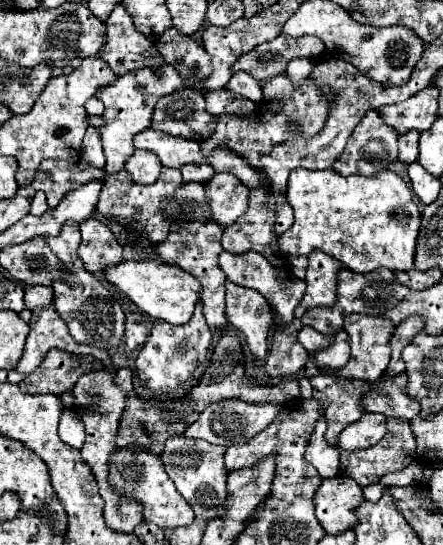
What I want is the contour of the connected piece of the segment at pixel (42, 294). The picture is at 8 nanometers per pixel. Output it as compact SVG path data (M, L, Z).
M25 287L25 307L35 309L41 305L53 305L53 289L51 287Z

